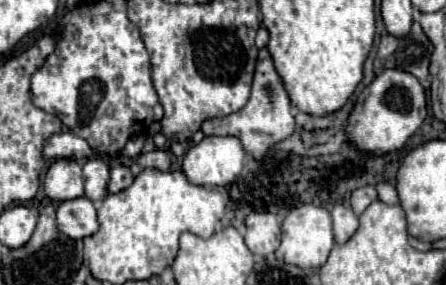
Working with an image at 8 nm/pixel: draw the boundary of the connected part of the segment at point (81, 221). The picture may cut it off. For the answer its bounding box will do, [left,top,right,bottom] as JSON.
[57,196,99,240]

